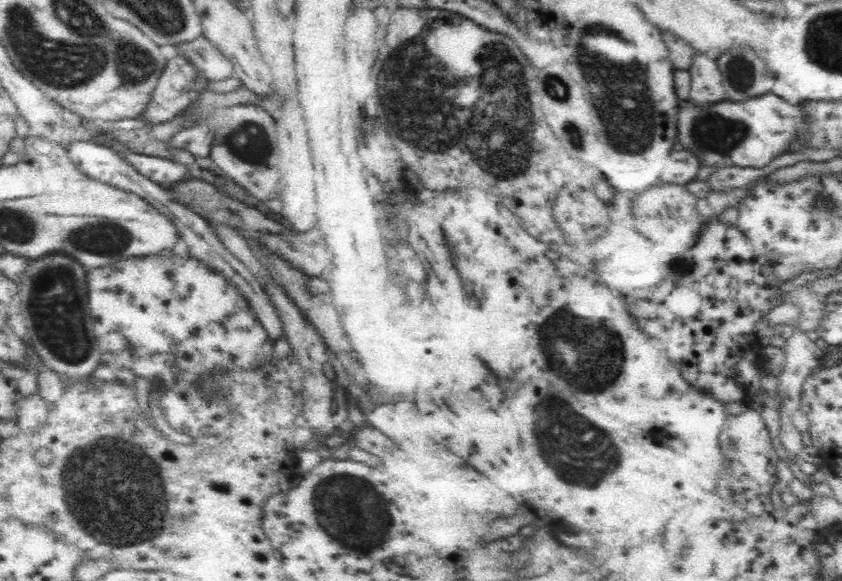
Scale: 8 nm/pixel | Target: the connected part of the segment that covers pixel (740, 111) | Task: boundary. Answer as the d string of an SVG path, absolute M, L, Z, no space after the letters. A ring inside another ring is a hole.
M776 92L748 98L742 102L722 100L716 104L696 106L688 99L678 106L677 148L690 150L705 166L705 172L714 168L738 166L762 168L775 157L788 154L792 140L808 134L806 117L797 101L789 101Z

